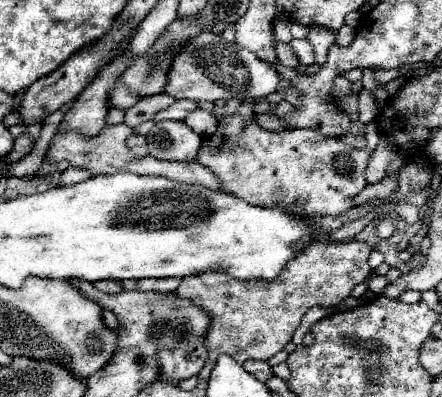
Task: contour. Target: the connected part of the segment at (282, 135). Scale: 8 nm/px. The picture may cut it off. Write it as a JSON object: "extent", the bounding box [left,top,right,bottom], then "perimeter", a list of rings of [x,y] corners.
{"extent":[196,102,380,216],"perimeter":[[[214,102],[212,114],[216,118],[216,132],[202,140],[200,152],[196,154],[196,162],[212,170],[212,174],[220,180],[224,192],[232,192],[234,196],[244,198],[252,204],[260,202],[260,206],[284,206],[290,208],[290,212],[302,216],[328,216],[328,214],[338,216],[354,208],[354,198],[366,186],[364,170],[370,152],[378,144],[378,136],[380,136],[378,128],[373,123],[365,126],[365,131],[369,131],[366,148],[356,150],[350,144],[346,144],[342,138],[322,136],[314,128],[284,128],[280,132],[264,130],[258,126],[256,116],[246,120],[238,112],[228,114],[226,102]]]}

